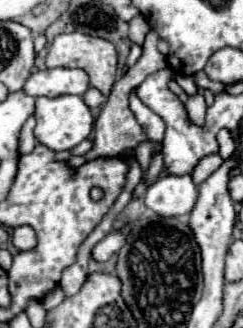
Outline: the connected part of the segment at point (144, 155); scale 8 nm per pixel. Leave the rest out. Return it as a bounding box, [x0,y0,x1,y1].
[135,141,161,171]

